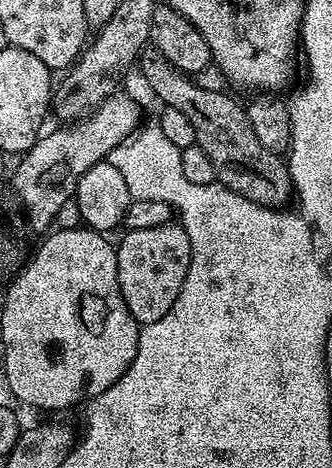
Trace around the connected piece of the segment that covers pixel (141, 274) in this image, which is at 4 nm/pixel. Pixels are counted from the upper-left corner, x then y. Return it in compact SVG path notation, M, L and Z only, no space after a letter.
M178 222L153 226L149 230L127 230L122 234L123 241L118 241L115 250L121 298L125 298L129 314L140 326L152 324L169 314L169 306L173 306L177 294L181 294L191 265L191 243Z

